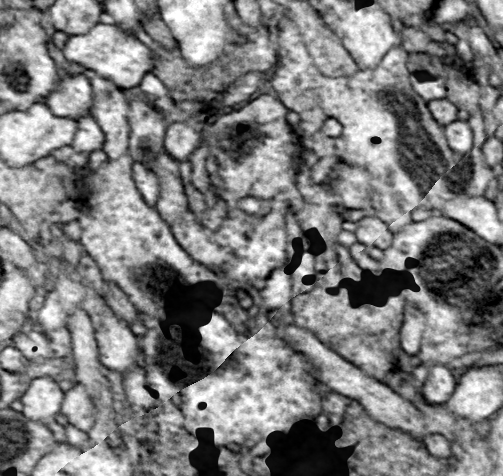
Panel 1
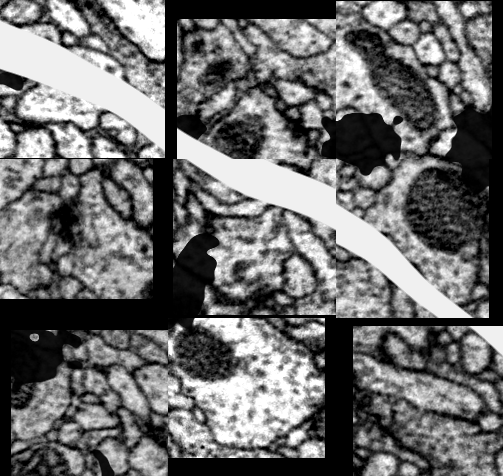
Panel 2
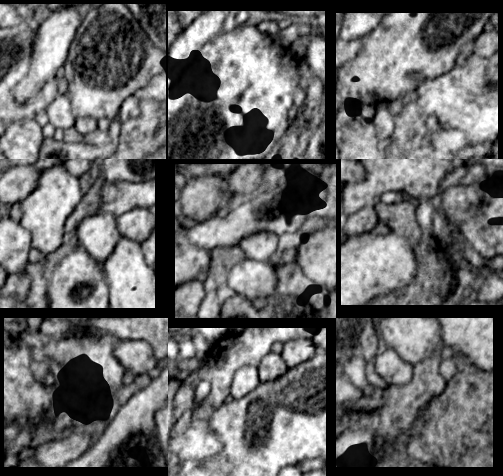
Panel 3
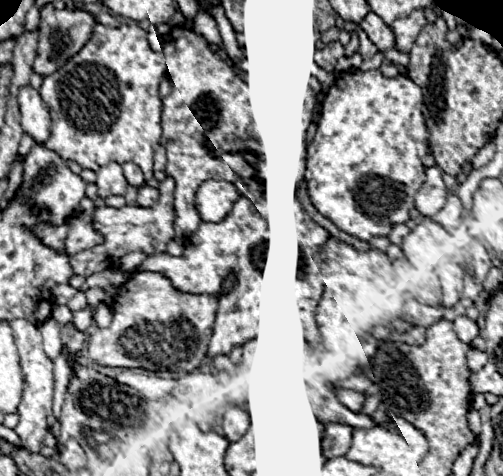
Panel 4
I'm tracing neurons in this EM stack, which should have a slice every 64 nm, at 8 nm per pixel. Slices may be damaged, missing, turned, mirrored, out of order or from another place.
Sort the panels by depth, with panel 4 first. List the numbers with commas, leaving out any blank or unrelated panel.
4, 2, 1, 3

